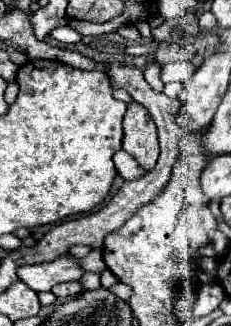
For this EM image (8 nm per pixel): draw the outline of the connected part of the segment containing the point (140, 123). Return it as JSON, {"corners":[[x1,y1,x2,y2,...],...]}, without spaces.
{"corners":[[131,101,123,119,123,149,133,155,141,167,151,171,159,157,157,125,153,123,147,109]]}

